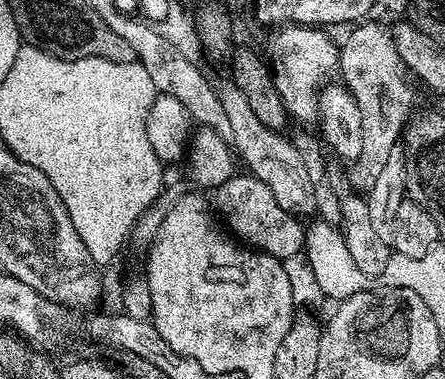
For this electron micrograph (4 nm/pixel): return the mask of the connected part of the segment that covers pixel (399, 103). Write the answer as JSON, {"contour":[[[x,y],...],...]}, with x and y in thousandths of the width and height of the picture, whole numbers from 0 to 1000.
{"contour":[[[818,53],[793,66],[773,113],[762,113],[764,172],[760,177],[760,206],[782,240],[796,253],[804,274],[804,296],[813,296],[813,401],[800,414],[800,425],[780,441],[782,480],[793,491],[793,504],[825,507],[836,499],[840,475],[849,475],[858,443],[867,433],[867,412],[876,412],[876,391],[885,391],[901,372],[908,335],[917,314],[928,303],[926,290],[926,227],[917,219],[921,195],[910,182],[908,164],[894,148],[894,127],[881,103],[881,82],[867,66],[852,69],[838,53]]]}

